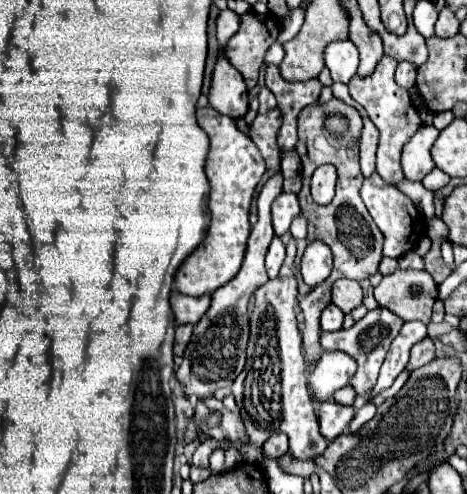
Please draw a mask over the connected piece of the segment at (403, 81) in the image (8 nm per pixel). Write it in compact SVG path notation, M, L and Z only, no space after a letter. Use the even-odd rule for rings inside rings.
M400 62L396 68L396 84L402 88L410 88L416 82L416 66L410 62Z

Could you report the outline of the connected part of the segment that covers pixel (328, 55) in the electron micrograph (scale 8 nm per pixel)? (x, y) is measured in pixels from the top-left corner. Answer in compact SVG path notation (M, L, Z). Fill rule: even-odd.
M350 40L332 42L324 48L324 64L330 70L334 82L348 84L358 68L358 50Z

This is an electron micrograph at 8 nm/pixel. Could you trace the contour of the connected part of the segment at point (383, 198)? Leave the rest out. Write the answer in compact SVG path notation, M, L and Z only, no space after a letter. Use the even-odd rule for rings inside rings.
M376 172L368 178L364 178L364 186L362 186L362 200L370 212L370 216L374 218L376 226L380 228L380 232L384 234L384 256L390 258L400 258L406 252L414 250L418 240L424 234L424 220L422 214L418 214L414 202L402 194L396 186L384 182Z

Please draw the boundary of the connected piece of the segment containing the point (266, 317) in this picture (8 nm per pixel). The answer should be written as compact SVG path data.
M296 242L286 244L286 260L278 278L268 280L256 290L256 304L250 320L248 360L242 374L232 384L232 394L242 412L248 442L262 446L274 432L288 436L288 454L296 460L312 460L320 456L328 442L318 432L318 420L306 388L306 360L302 356L302 340L294 314L298 286L294 278Z

